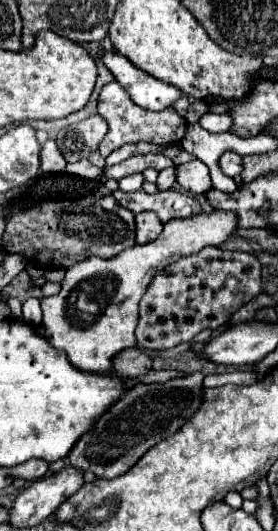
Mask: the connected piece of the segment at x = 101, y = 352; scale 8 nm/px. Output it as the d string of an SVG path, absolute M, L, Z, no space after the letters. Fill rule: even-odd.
M202 211L186 219L170 219L164 223L164 231L158 239L146 245L134 245L110 259L90 255L88 259L68 267L62 279L62 291L54 297L42 299L44 337L54 349L66 351L68 361L76 369L98 375L114 373L112 359L120 351L136 347L134 329L138 323L138 303L156 271L204 247L220 247L236 229L238 215L234 211Z

